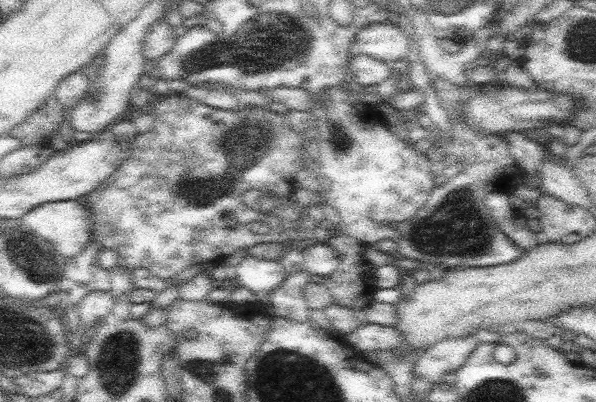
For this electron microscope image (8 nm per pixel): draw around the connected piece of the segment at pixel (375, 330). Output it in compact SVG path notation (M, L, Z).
M367 323L343 337L345 343L364 353L392 351L404 341L394 326Z

